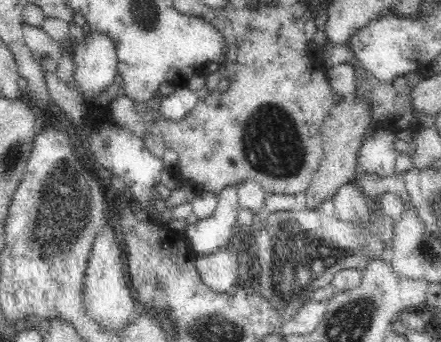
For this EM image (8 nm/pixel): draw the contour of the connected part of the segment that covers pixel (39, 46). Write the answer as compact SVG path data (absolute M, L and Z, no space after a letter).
M24 24L22 31L27 47L29 47L37 62L41 64L44 72L57 72L62 44L55 41L39 27Z

